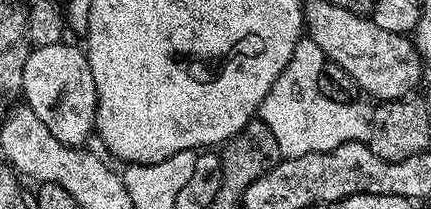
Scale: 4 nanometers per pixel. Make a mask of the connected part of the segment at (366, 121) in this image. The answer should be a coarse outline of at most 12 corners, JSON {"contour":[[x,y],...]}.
{"contour":[[304,37],[260,118],[283,159],[369,140],[365,101],[320,93],[322,50]]}

